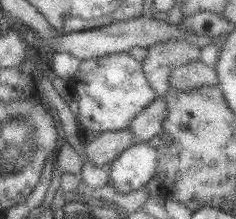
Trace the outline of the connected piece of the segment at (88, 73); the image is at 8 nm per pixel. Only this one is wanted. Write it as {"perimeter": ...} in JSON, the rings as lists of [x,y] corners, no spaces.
{"perimeter":[[[111,53],[111,54],[106,54],[105,56],[99,56],[97,58],[89,58],[85,60],[80,60],[78,69],[76,74],[74,74],[74,80],[73,80],[73,88],[70,89],[72,93],[72,98],[75,99],[75,105],[74,105],[74,110],[76,111],[77,118],[76,122],[78,125],[78,128],[80,132],[83,135],[89,135],[92,136],[94,134],[98,134],[103,131],[118,131],[118,130],[123,130],[128,128],[128,122],[133,121],[133,118],[135,116],[139,115],[139,112],[147,105],[149,105],[152,101],[154,101],[157,96],[154,93],[154,90],[149,86],[149,83],[146,81],[144,72],[142,71],[142,64],[138,61],[135,61],[129,53]]]}

